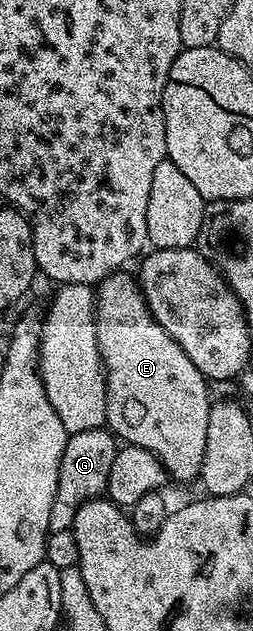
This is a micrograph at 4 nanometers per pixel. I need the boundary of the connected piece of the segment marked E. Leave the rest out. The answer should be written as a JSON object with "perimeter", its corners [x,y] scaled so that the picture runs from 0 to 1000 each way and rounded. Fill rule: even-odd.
{"perimeter":[[[506,428],[470,431],[439,431],[411,444],[375,452],[379,464],[379,534],[387,536],[387,555],[395,556],[395,571],[411,575],[411,623],[419,624],[419,672],[431,680],[490,704],[526,704],[561,713],[593,713],[593,719],[609,719],[640,732],[640,739],[656,743],[668,756],[692,761],[763,761],[771,762],[791,753],[791,740],[798,739],[798,719],[814,716],[814,669],[830,669],[830,650],[838,648],[842,629],[822,629],[826,604],[783,586],[783,580],[767,580],[767,574],[751,574],[751,567],[735,567],[735,555],[719,555],[719,548],[704,548],[704,542],[688,542],[688,536],[672,536],[672,529],[656,529],[656,523],[640,523],[640,517],[625,517],[617,506],[593,498],[593,491],[569,477],[569,468],[553,463],[553,447],[534,436],[522,437]]]}

